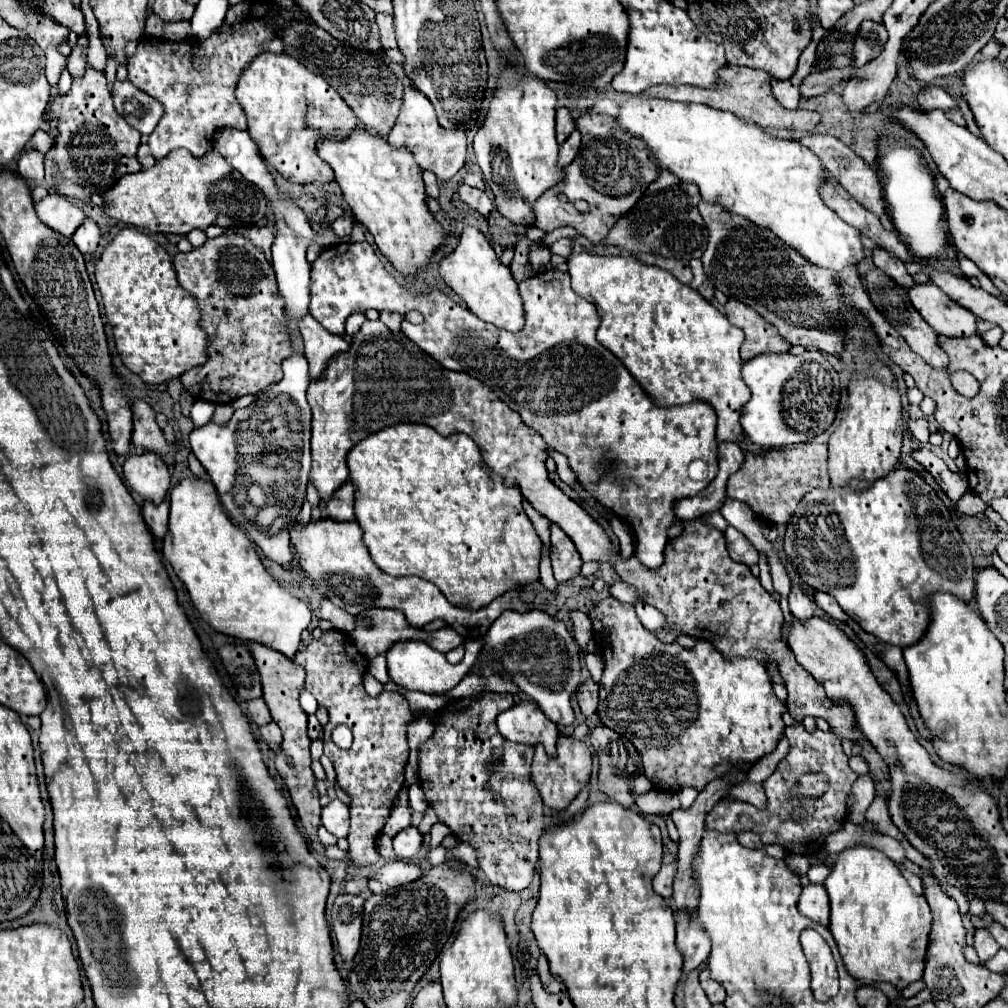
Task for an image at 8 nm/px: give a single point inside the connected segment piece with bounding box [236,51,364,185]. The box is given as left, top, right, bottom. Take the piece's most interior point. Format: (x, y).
(289, 108)

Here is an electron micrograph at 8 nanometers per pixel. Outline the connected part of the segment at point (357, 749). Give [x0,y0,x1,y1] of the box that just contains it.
[292,629,414,867]

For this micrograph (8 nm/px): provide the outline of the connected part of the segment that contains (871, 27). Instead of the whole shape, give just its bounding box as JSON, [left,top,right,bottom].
[854,21,888,67]

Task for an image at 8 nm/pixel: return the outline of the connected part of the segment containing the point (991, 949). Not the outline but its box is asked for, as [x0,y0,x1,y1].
[974,931,1000,961]

